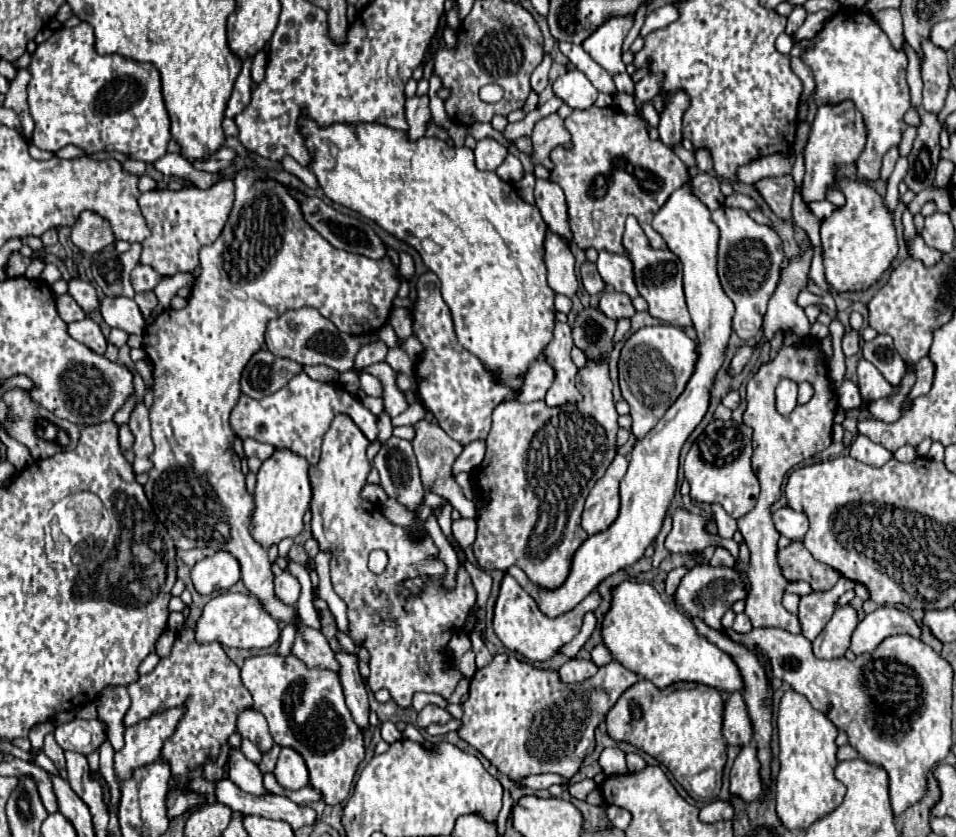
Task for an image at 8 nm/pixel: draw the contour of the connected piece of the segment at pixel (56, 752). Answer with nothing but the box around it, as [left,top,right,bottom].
[43,733,65,777]

